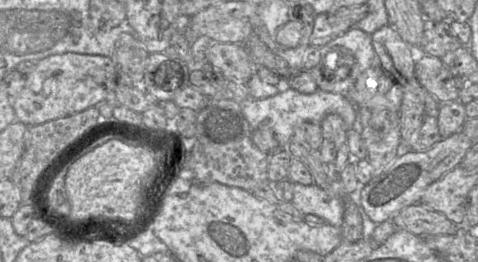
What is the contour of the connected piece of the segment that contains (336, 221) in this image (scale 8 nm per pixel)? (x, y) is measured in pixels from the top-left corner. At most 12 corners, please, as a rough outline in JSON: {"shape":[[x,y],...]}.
{"shape":[[294,183],[291,203],[341,227],[346,200],[315,184]]}

